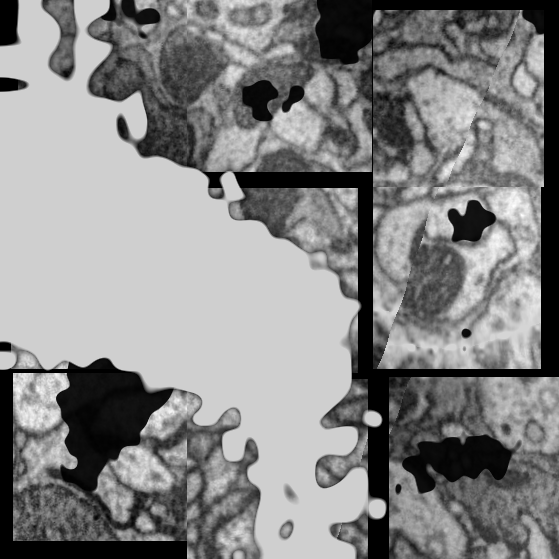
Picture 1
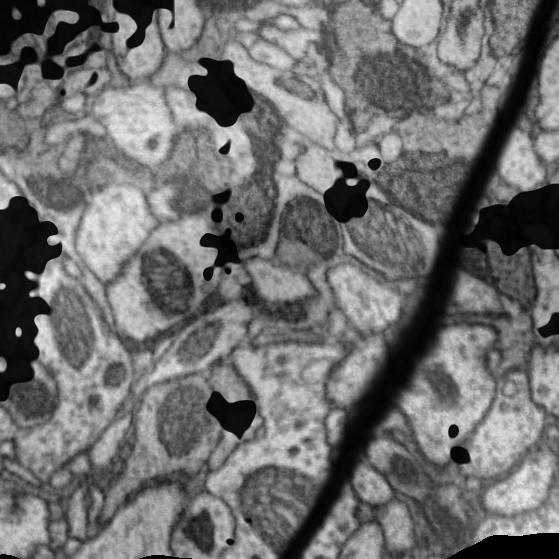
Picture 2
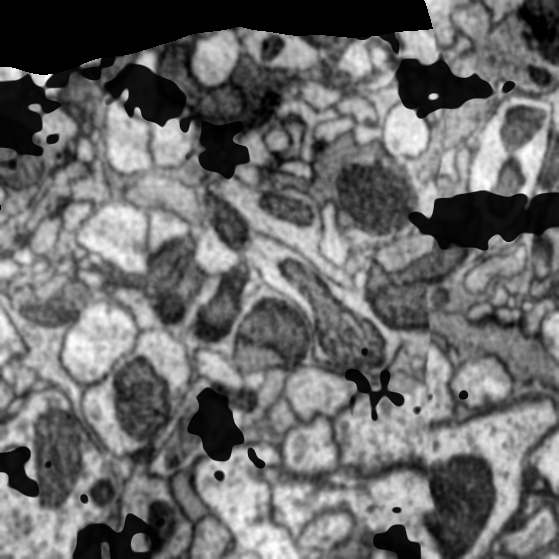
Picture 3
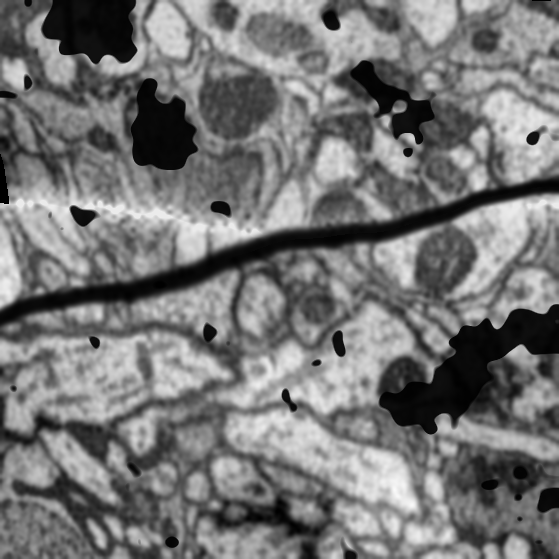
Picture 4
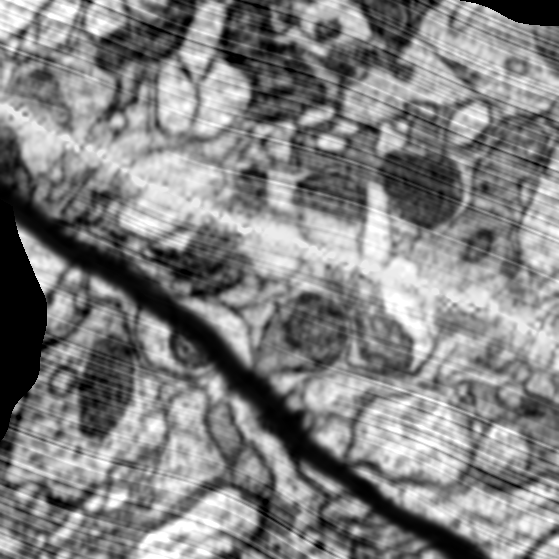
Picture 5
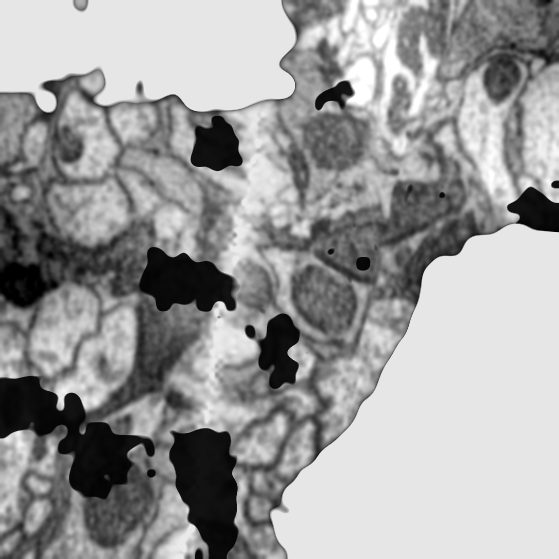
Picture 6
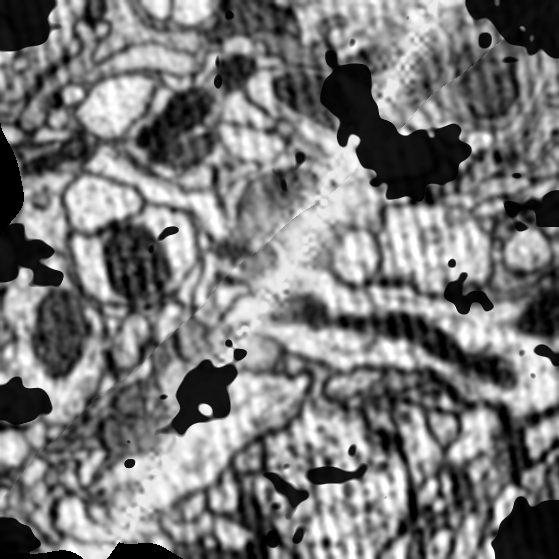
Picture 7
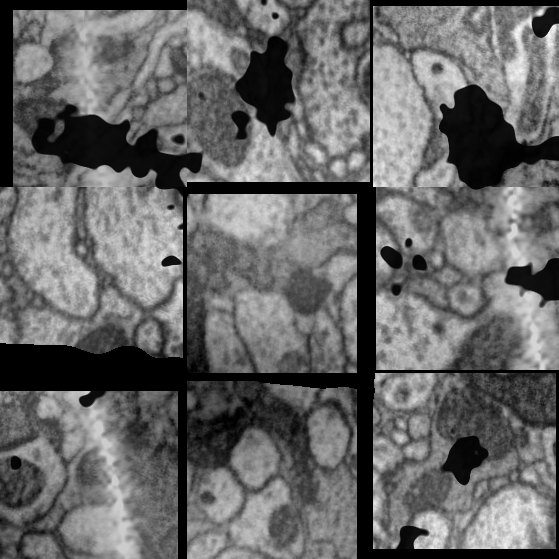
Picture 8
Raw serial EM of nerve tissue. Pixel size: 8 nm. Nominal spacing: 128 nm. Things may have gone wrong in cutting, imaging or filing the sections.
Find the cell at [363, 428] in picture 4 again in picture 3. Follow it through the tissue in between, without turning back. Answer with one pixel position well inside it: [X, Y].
[212, 539]

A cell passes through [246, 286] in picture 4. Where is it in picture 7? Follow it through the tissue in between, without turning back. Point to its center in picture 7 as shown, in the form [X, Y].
[358, 257]

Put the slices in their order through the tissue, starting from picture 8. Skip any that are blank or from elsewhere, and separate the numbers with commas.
8, 6, 2, 3, 5, 7, 1, 4

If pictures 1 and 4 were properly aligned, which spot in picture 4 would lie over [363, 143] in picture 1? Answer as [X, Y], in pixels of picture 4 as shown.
[418, 200]

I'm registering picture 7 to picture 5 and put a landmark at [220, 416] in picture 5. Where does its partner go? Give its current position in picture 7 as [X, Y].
[211, 333]

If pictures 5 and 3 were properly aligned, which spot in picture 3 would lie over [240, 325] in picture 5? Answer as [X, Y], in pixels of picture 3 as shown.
[204, 326]

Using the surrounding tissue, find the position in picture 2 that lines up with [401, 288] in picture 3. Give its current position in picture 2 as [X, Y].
[425, 174]

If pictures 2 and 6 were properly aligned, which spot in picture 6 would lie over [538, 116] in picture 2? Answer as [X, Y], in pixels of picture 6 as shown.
[539, 163]

